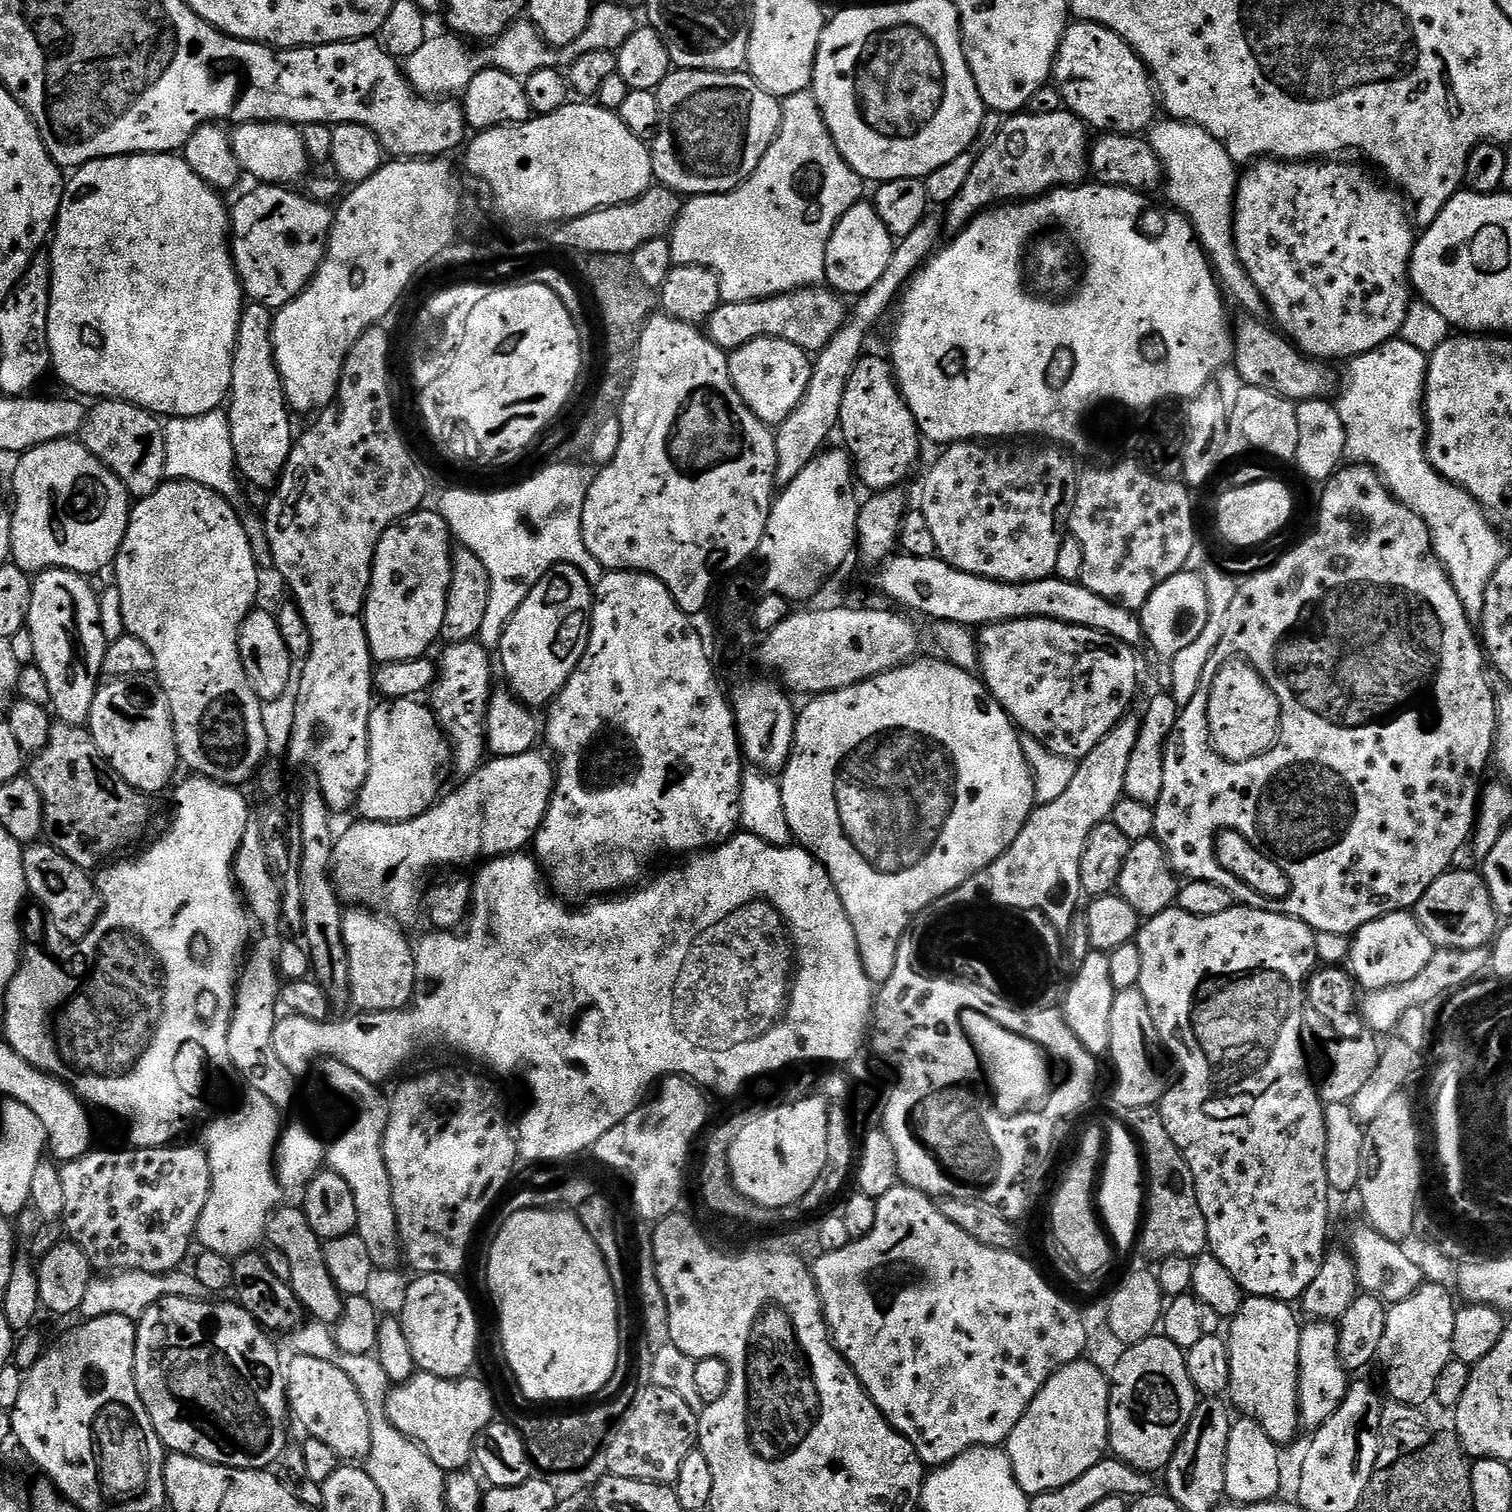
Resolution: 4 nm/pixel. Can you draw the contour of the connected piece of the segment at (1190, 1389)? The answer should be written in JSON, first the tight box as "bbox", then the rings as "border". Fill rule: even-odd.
{"bbox":[1108,1334,1198,1473],"border":[[[1162,1334],[1147,1336],[1142,1342],[1125,1347],[1122,1362],[1110,1374],[1108,1393],[1108,1447],[1115,1459],[1134,1466],[1139,1472],[1159,1473],[1167,1469],[1176,1443],[1182,1438],[1198,1403],[1196,1387],[1190,1382],[1185,1349],[1174,1346]]]}

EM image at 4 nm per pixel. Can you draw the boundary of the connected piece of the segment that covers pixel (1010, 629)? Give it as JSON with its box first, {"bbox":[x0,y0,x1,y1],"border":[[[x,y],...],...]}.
{"bbox":[975,618,1137,762],"border":[[[1026,618],[1025,620],[1007,620],[1001,624],[986,624],[975,633],[975,638],[978,658],[980,659],[978,672],[982,677],[984,687],[1003,706],[1004,713],[1011,718],[1017,729],[1023,735],[1032,736],[1038,742],[1042,742],[1042,746],[1046,746],[1046,750],[1050,750],[1067,760],[1077,762],[1084,760],[1086,754],[1090,754],[1090,750],[1094,750],[1094,746],[1098,746],[1098,742],[1102,742],[1102,738],[1106,738],[1106,734],[1110,734],[1110,730],[1114,730],[1116,723],[1122,717],[1129,715],[1131,708],[1128,707],[1131,706],[1132,699],[1136,696],[1137,649],[1133,645],[1123,644],[1118,638],[1107,636],[1098,630],[1090,630],[1077,624],[1063,624],[1057,620],[1047,620],[1046,618]]]}

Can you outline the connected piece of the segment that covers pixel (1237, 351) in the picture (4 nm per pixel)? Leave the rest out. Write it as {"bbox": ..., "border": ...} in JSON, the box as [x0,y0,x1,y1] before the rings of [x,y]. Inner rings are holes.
{"bbox":[1234,318,1338,402],"border":[[[1251,318],[1241,321],[1234,328],[1234,368],[1236,364],[1236,372],[1247,387],[1261,388],[1293,402],[1328,398],[1337,391],[1338,376],[1336,380],[1335,372],[1330,369],[1333,367],[1305,356],[1287,336],[1265,321]]]}

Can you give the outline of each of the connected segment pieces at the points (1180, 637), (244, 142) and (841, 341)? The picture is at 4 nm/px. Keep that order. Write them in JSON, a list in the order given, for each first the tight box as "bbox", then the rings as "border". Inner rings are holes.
[{"bbox":[1139,571,1209,660],"border":[[[1192,571],[1171,575],[1151,592],[1150,598],[1139,609],[1141,633],[1159,659],[1171,660],[1179,651],[1186,650],[1202,634],[1209,621],[1209,599],[1204,577],[1199,571]]]},{"bbox":[230,122,310,186],"border":[[[249,122],[235,125],[230,135],[234,154],[238,158],[241,169],[247,175],[249,172],[261,185],[292,186],[295,185],[295,180],[303,181],[309,175],[308,168],[310,169],[306,146],[302,142],[300,133],[299,127],[290,124]]]},{"bbox":[774,210,945,488],"border":[[[932,210],[924,216],[922,222],[910,234],[901,237],[892,251],[890,263],[886,266],[885,273],[874,282],[873,286],[870,286],[868,291],[855,299],[854,310],[852,312],[851,309],[843,327],[813,359],[810,385],[807,386],[802,402],[774,432],[775,482],[777,487],[783,488],[789,485],[827,445],[825,444],[826,440],[839,425],[842,399],[846,392],[850,374],[853,373],[854,366],[865,353],[866,334],[877,324],[890,306],[895,305],[901,290],[933,255],[935,248],[939,245],[938,240],[941,238],[945,226],[943,213]]]}]

